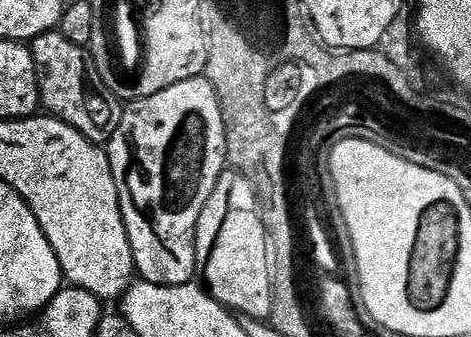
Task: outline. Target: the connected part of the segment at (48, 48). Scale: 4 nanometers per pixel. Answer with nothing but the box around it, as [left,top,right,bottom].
[28,31,124,146]

